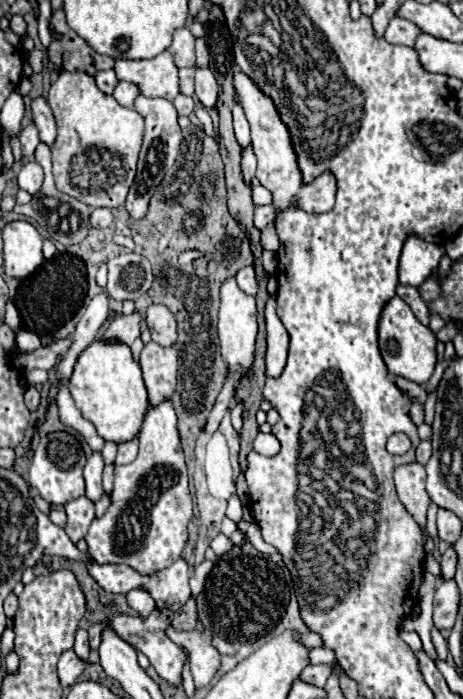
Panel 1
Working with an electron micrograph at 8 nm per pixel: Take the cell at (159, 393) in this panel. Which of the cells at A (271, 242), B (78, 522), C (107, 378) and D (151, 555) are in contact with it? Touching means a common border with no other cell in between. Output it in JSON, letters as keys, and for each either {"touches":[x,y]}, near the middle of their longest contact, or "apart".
{"A":"apart","B":"apart","C":{"touches":[144,383]},"D":{"touches":[160,403]}}

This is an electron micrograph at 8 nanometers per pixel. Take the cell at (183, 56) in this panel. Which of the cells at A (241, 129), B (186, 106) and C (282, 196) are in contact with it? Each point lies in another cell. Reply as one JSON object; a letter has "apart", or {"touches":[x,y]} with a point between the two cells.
{"A":"apart","B":"apart","C":"apart"}

